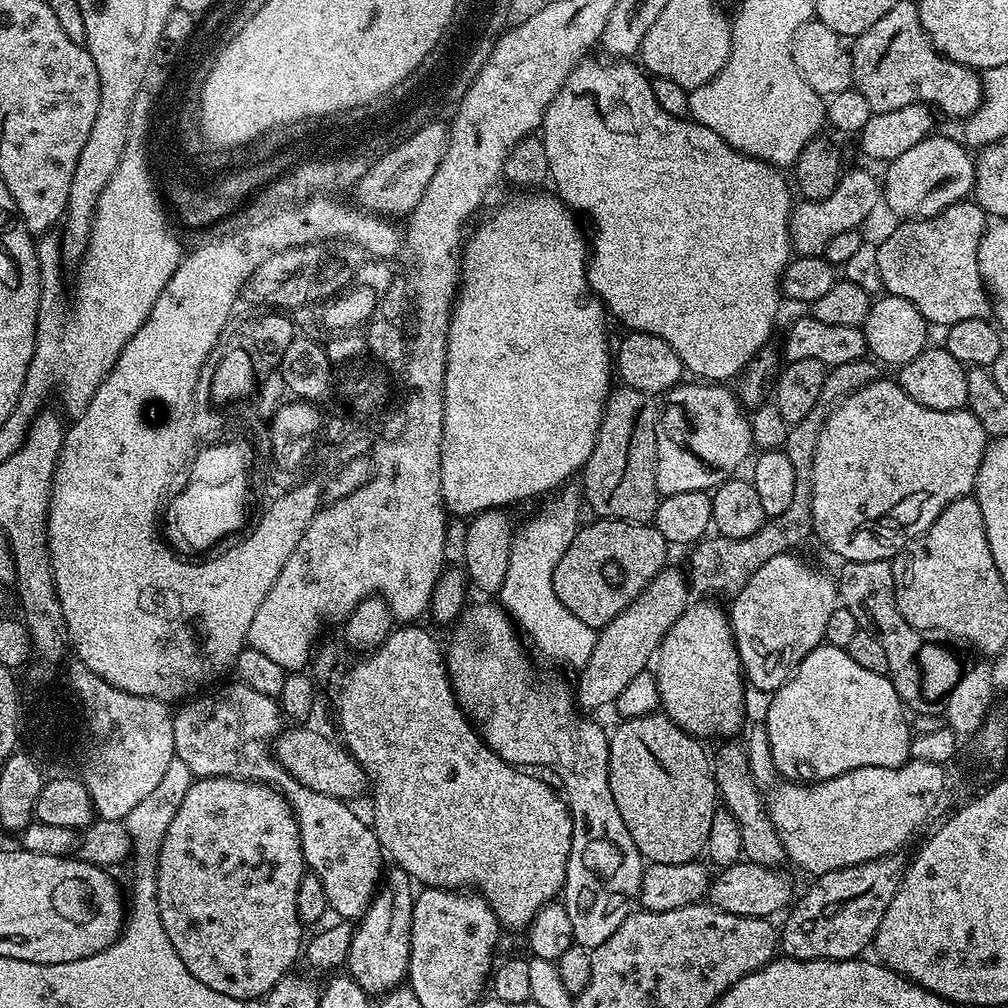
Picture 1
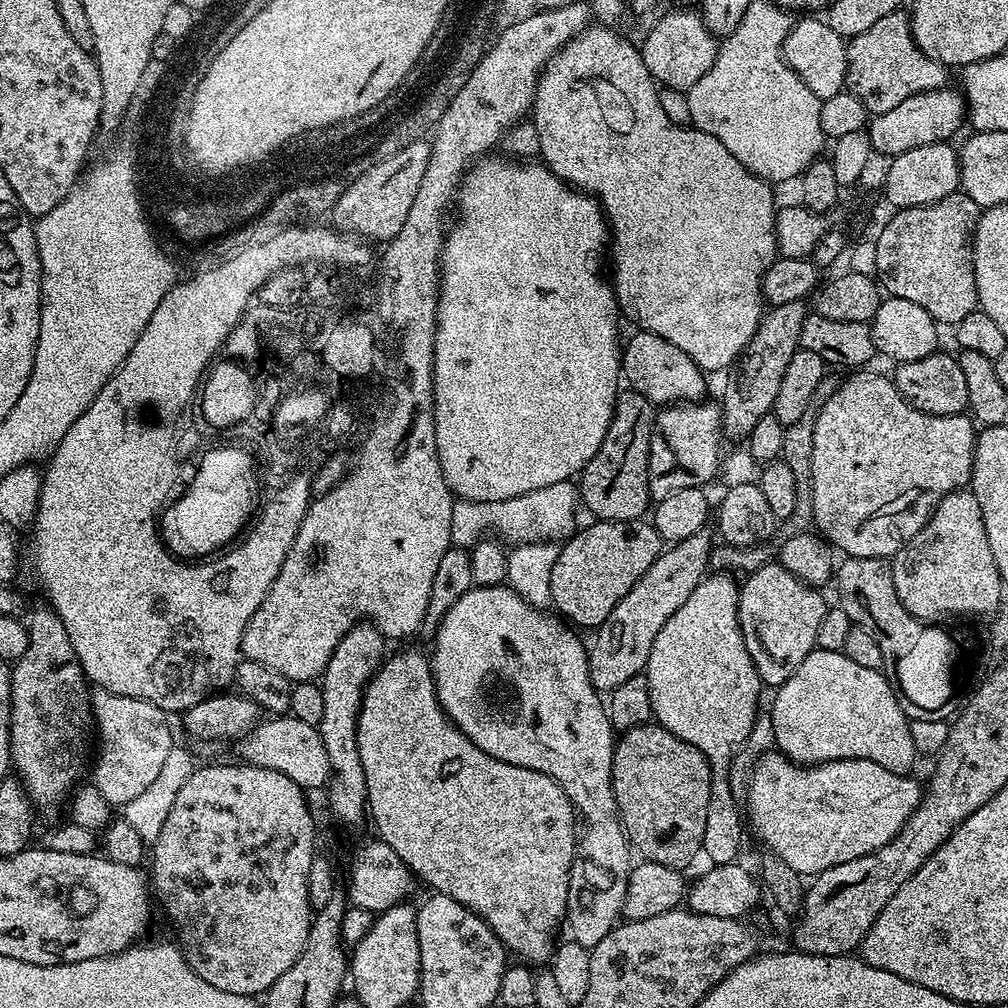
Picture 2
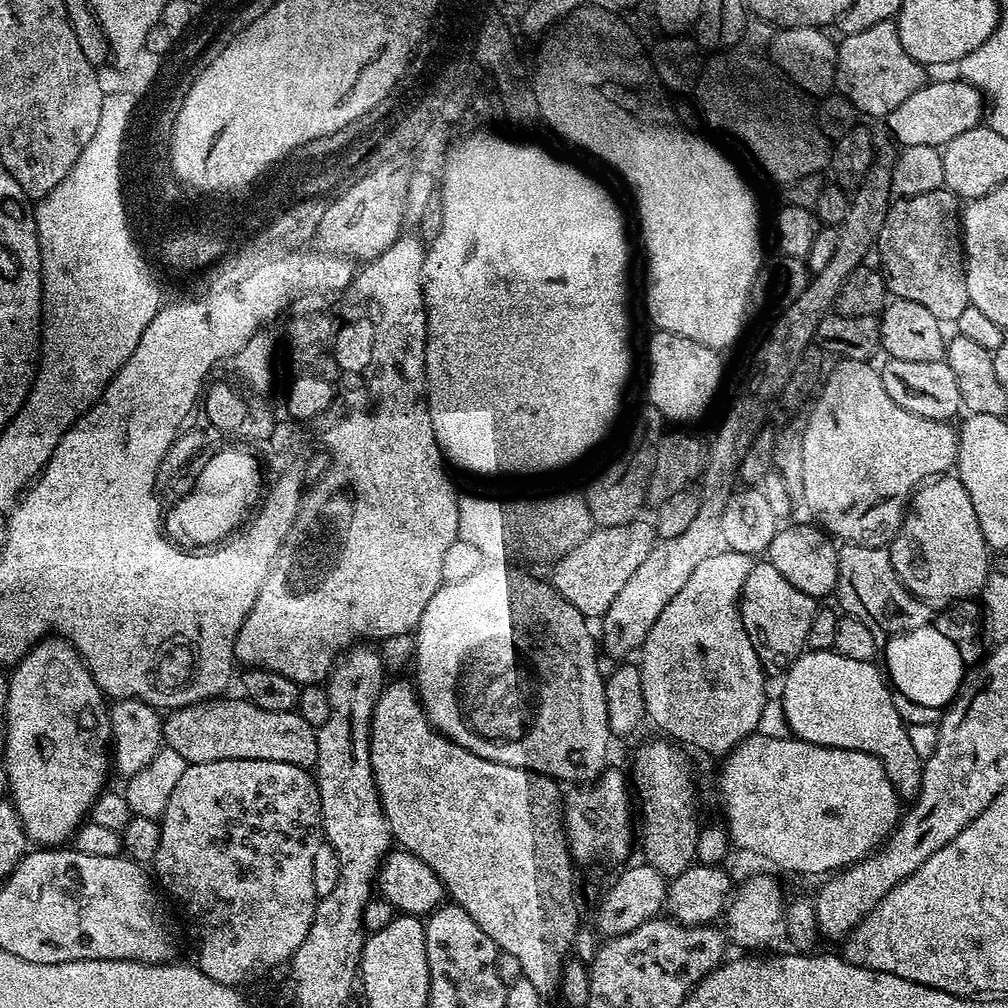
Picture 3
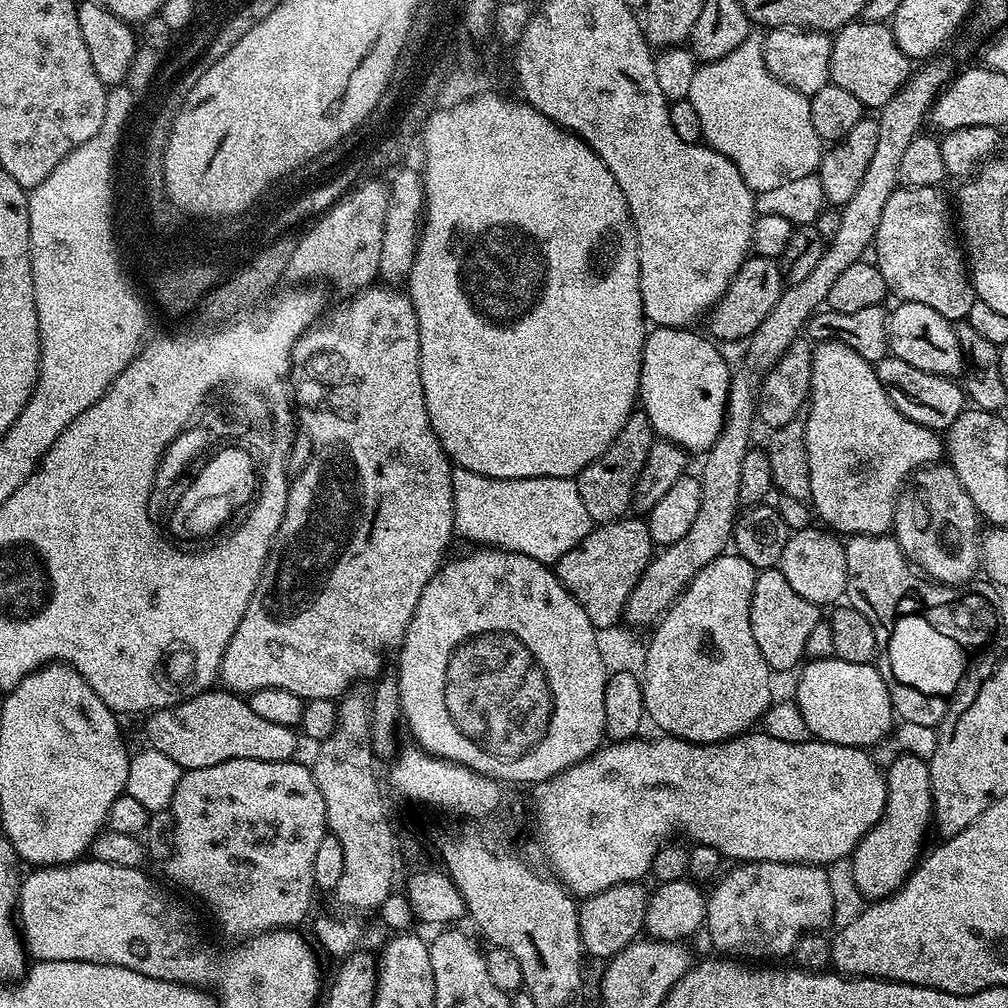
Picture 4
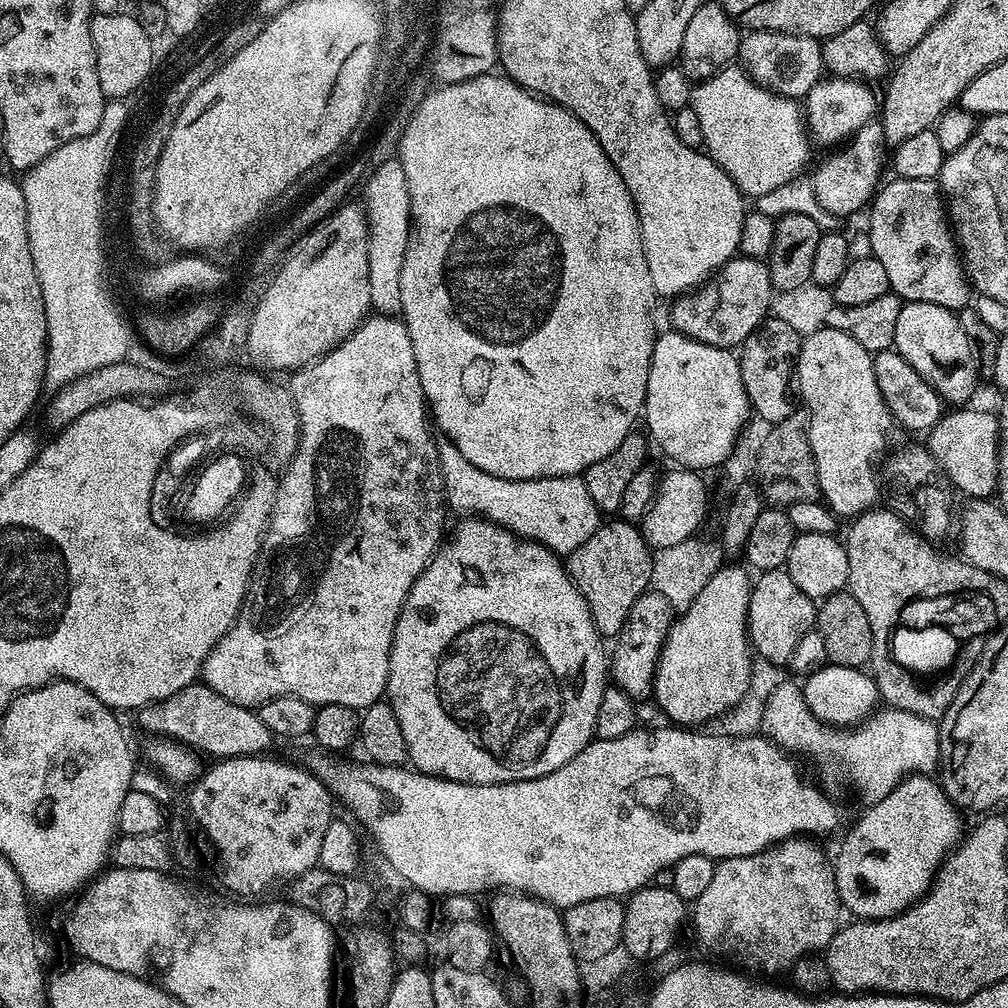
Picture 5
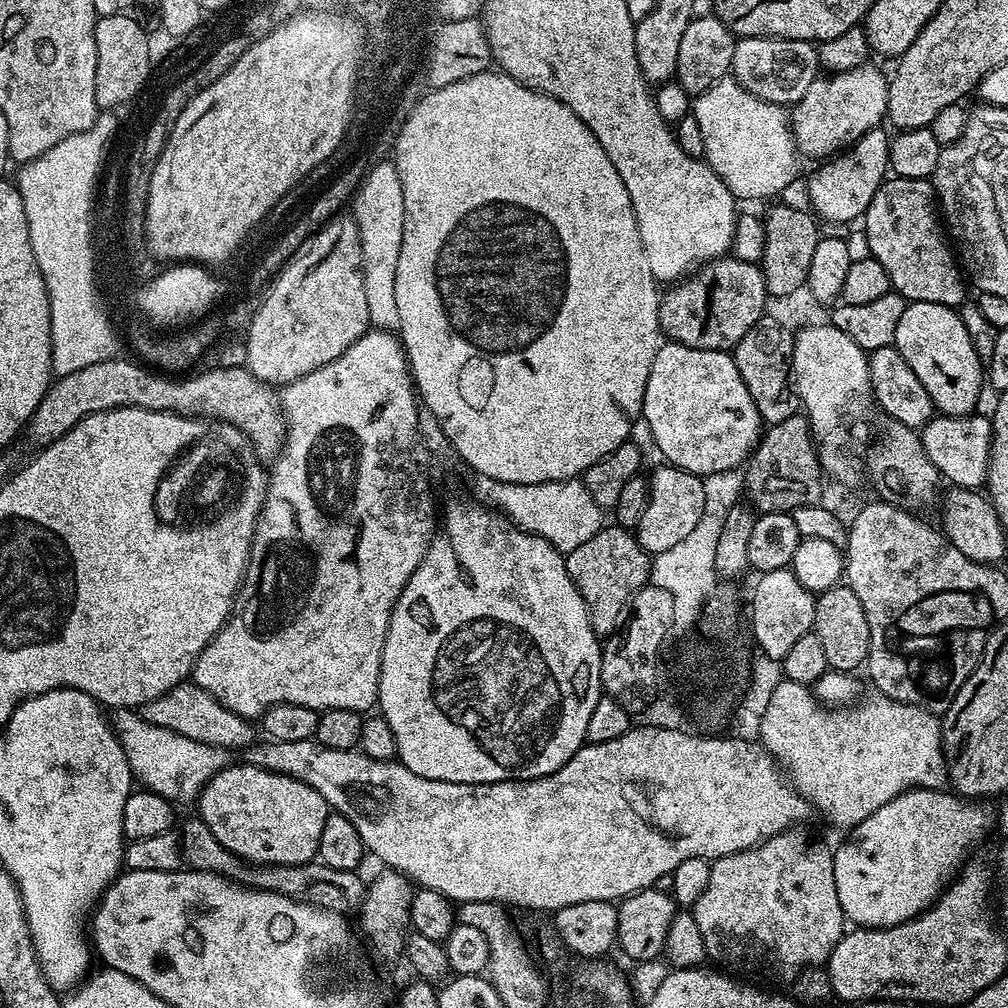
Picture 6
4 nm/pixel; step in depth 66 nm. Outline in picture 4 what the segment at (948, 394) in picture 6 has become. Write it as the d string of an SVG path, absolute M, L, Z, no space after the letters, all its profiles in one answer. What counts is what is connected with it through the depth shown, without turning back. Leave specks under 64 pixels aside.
M906 300L897 305L896 309L891 309L888 318L888 346L891 355L902 358L902 362L910 362L910 366L918 366L918 370L926 370L930 374L959 377L964 371L965 362L958 346L953 321L938 314L938 310L930 310L930 306L922 306L922 302Z

